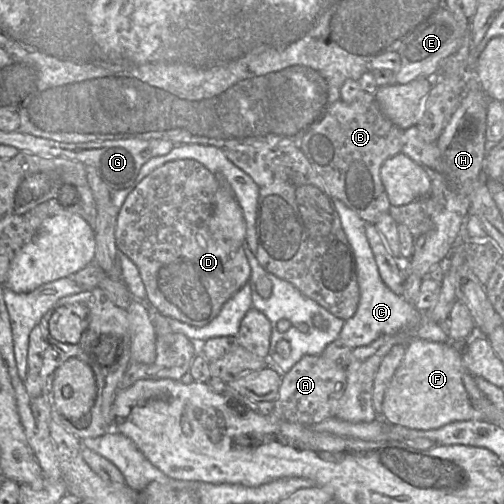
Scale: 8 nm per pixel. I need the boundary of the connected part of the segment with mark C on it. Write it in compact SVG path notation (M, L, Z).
M332 197L332 200L354 253L360 292L357 311L353 317L345 321L337 340L345 346L356 348L368 346L384 335L409 332L417 339L448 342L446 330L442 325L430 320L414 304L409 303L402 295L395 294L385 285L366 236L367 223L337 198Z

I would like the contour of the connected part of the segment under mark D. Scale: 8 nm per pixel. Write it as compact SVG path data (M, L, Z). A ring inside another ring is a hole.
M193 160L170 161L137 183L120 207L115 228L116 245L137 266L147 301L166 317L192 326L206 326L223 305L251 279L243 244L214 236L209 229L215 193L221 179Z

